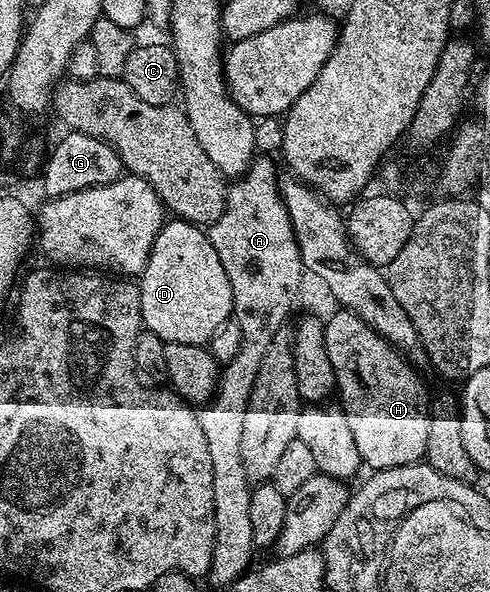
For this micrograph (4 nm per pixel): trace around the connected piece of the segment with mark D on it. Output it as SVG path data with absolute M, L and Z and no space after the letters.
M170 220L165 223L155 238L154 247L136 285L142 309L142 325L147 331L162 338L164 343L206 346L212 332L216 332L220 324L231 321L234 312L228 272L224 272L224 264L220 264L220 256L216 256L216 248L212 248L209 233L193 222Z

